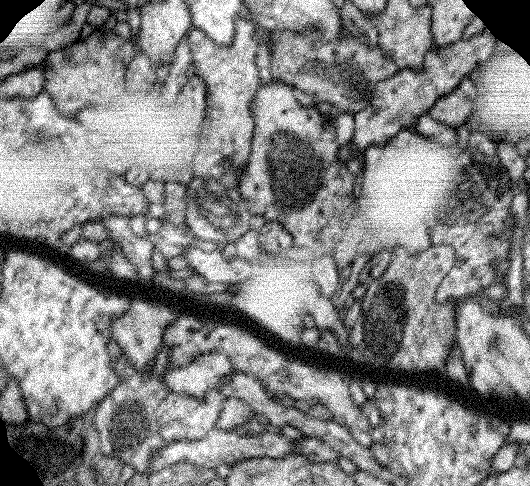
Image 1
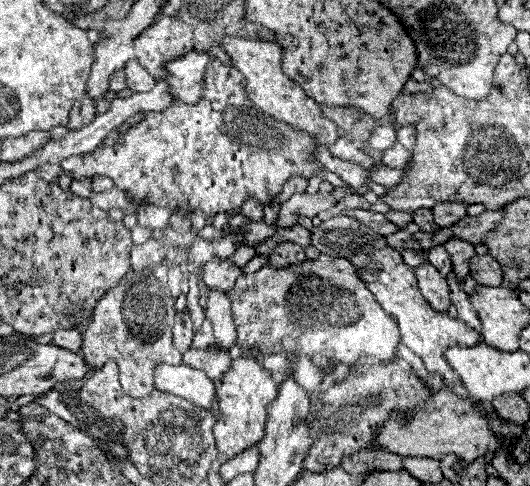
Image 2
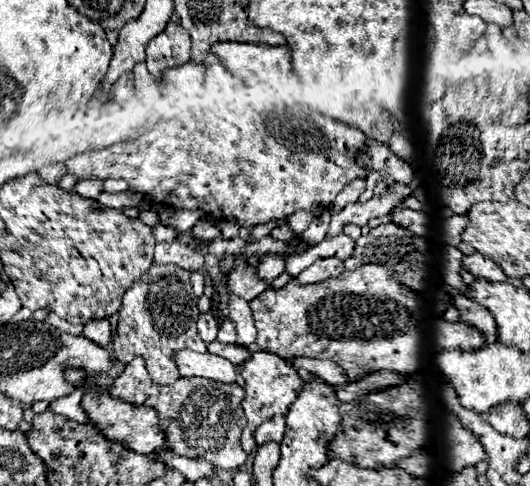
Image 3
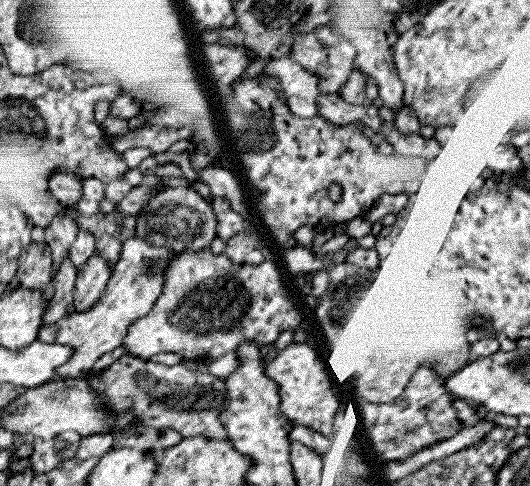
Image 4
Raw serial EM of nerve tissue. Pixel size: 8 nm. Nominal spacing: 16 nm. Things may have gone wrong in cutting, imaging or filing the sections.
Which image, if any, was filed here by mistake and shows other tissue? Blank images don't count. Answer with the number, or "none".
none

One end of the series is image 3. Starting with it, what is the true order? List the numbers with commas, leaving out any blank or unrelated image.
3, 2, 1, 4

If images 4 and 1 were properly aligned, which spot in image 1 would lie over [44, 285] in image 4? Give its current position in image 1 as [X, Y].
[157, 70]

